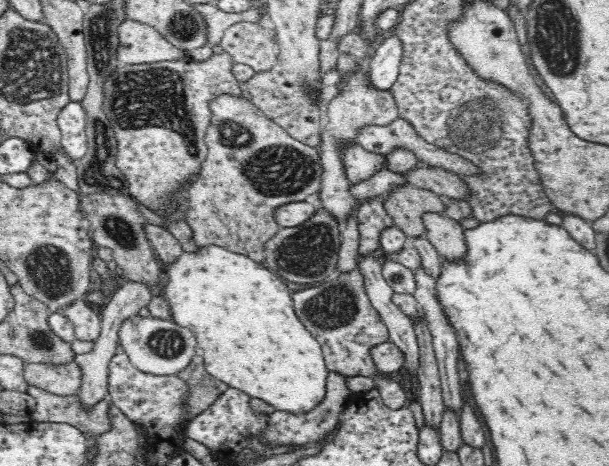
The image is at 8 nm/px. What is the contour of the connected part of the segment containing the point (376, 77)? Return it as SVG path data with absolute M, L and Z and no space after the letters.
M397 37L387 38L366 64L367 85L377 91L389 91L397 82L403 45Z

